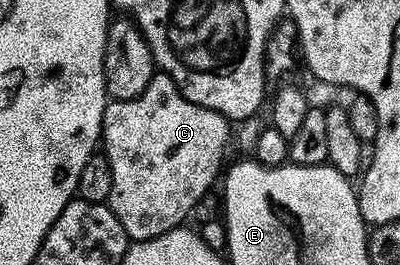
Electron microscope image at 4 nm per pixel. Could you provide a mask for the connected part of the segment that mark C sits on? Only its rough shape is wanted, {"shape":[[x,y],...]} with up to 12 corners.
{"shape":[[161,72],[100,139],[127,239],[177,230],[231,123]]}

